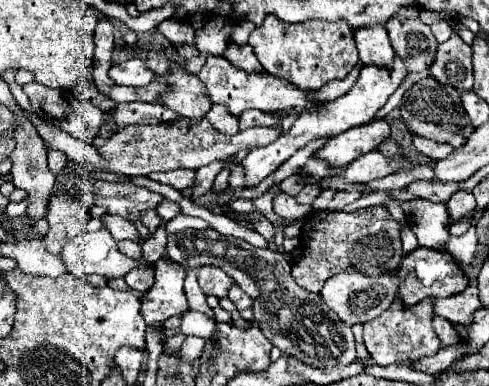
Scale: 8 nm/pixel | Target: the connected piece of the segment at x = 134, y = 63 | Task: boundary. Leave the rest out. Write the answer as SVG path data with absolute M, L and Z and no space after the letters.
M139 57L127 59L123 63L117 63L111 67L109 77L115 81L115 85L131 85L131 87L141 87L149 85L155 77L155 73L147 67L147 63Z

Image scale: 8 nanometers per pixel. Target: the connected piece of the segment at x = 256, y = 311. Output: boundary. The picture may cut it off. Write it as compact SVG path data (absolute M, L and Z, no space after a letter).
M207 227L203 231L187 229L167 237L167 253L173 261L189 267L213 265L239 283L239 287L253 299L253 315L259 321L261 333L283 353L295 355L299 361L311 367L347 365L355 359L355 339L351 327L339 323L335 313L323 307L319 295L303 291L291 279L291 263L279 251L257 249L243 239L227 237Z

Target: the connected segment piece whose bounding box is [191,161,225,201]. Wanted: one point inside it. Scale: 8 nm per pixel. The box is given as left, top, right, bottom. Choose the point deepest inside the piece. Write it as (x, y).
(204, 176)

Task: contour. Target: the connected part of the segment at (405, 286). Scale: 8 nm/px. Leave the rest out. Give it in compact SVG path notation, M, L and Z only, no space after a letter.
M417 247L415 251L407 253L399 265L399 269L395 271L397 279L399 279L399 287L397 287L397 297L403 301L405 307L411 307L419 301L423 301L425 297L447 297L447 295L455 295L459 291L463 291L467 287L467 277L465 273L453 263L451 255L445 255L445 251L435 251L435 249L427 249L427 247Z

